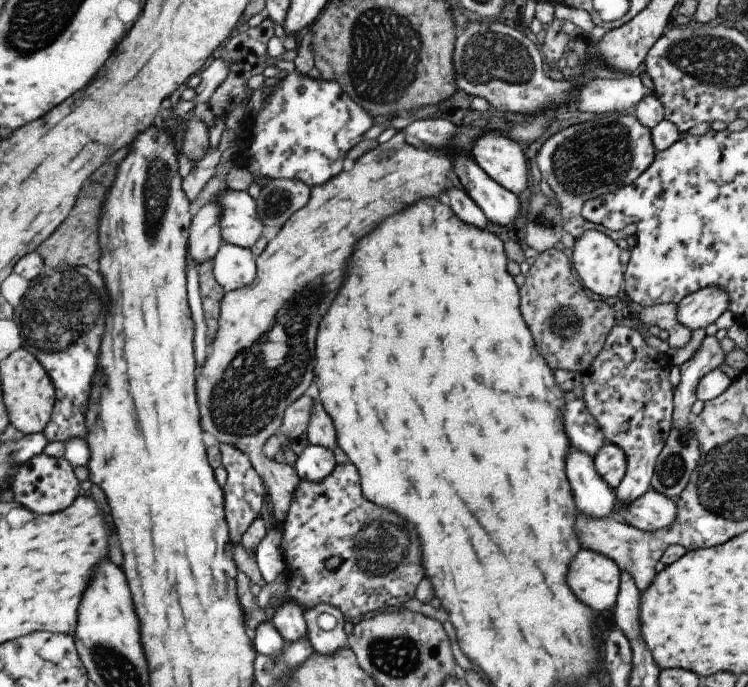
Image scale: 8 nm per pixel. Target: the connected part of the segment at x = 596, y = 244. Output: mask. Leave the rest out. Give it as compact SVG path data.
M588 230L573 245L573 249L569 251L571 264L580 276L584 289L588 289L602 298L614 297L622 291L624 268L620 260L621 250L612 238L598 230Z

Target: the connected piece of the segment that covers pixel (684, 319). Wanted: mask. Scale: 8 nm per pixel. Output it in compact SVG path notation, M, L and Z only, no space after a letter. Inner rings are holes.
M704 288L694 292L685 298L682 298L676 308L676 320L680 324L684 324L686 328L690 328L690 332L693 332L697 329L706 329L710 324L715 323L716 320L721 316L723 312L728 311L728 294L720 288Z

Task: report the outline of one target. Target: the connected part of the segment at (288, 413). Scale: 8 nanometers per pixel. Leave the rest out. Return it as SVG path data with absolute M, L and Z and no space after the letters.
M303 395L296 402L292 402L282 416L280 431L289 440L294 440L295 446L300 443L300 436L308 429L312 406L314 406L314 400L310 396Z

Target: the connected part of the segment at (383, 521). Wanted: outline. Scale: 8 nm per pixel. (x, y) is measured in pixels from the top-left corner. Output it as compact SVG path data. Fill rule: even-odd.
M350 463L336 464L332 474L322 482L301 480L292 494L286 522L282 524L282 556L286 564L288 580L286 595L306 610L316 604L328 604L340 610L340 617L351 621L352 618L364 616L380 608L402 606L412 599L416 586L424 578L424 566L420 556L418 532L412 522L398 516L392 510L380 508L362 496L358 470ZM328 558L340 558L340 568L328 570Z

